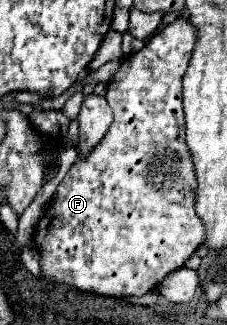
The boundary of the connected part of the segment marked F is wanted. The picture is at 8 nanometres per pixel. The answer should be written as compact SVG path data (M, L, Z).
M177 18L175 22L167 24L159 32L155 32L147 40L147 44L143 46L143 48L149 48L149 52L153 52L153 56L125 56L121 60L121 68L113 74L113 78L109 80L109 88L107 88L107 102L113 110L113 122L111 122L107 134L87 156L81 156L73 162L73 166L69 168L65 178L59 182L55 194L51 196L45 214L35 224L33 242L39 250L39 266L41 266L39 278L49 280L49 282L57 282L57 284L67 284L69 288L75 288L75 290L81 290L81 292L95 292L95 294L101 294L101 296L113 296L113 298L143 296L143 294L151 292L153 288L157 288L169 272L181 268L193 256L193 252L205 242L207 230L205 230L203 220L195 212L197 180L195 180L193 156L191 156L191 152L187 148L187 142L185 142L185 114L183 114L183 102L181 102L181 78L187 70L187 62L193 54L195 44L197 44L195 26L185 18Z

